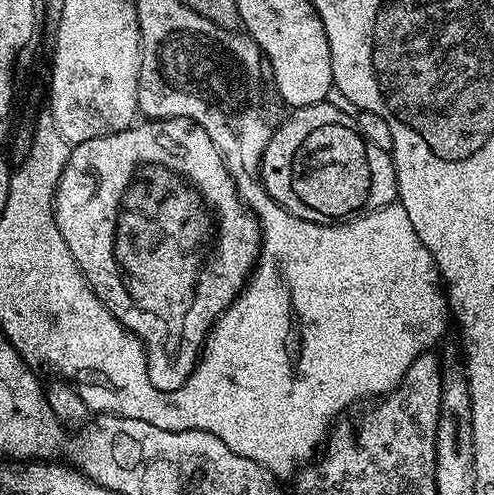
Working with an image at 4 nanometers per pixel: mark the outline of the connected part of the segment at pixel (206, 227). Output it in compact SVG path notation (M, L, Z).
M146 118L122 132L80 142L71 147L70 157L54 191L54 217L56 226L60 226L60 234L64 234L64 242L68 242L68 250L72 250L72 258L76 258L76 266L80 266L84 278L90 283L92 290L100 298L100 302L104 302L104 306L112 310L119 324L123 324L146 347L152 386L156 386L156 390L165 392L176 390L194 373L214 323L246 287L250 273L254 270L254 266L244 268L246 256L250 256L254 248L262 248L262 226L258 223L258 217L253 211L242 203L235 177L221 150L212 142L212 138L208 138L208 134L201 126L188 118L170 118L169 120Z

